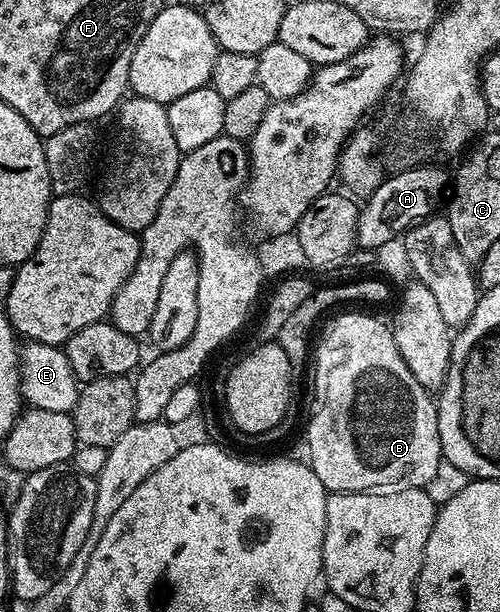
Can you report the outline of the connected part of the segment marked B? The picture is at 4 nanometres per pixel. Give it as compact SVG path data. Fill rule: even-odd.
M339 314L332 322L322 323L323 331L319 334L319 347L314 347L313 364L315 360L315 399L311 402L311 419L307 422L307 454L311 471L321 480L321 484L329 492L336 494L362 494L364 492L379 492L384 488L413 490L425 488L429 480L437 473L437 464L444 461L439 435L439 407L432 391L417 384L413 372L409 372L409 364L401 356L395 343L392 327L387 326L379 318L371 314Z

